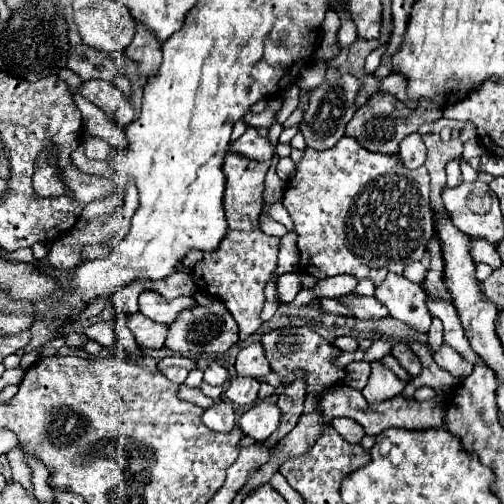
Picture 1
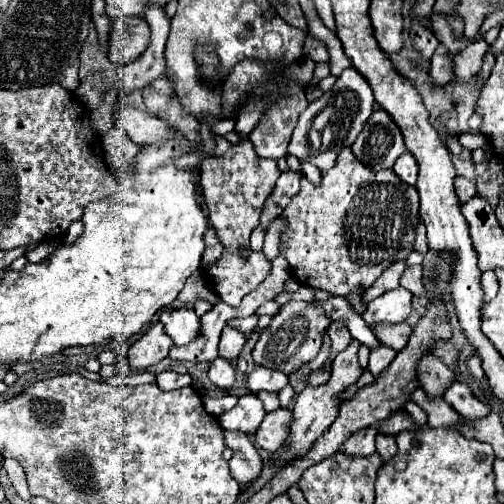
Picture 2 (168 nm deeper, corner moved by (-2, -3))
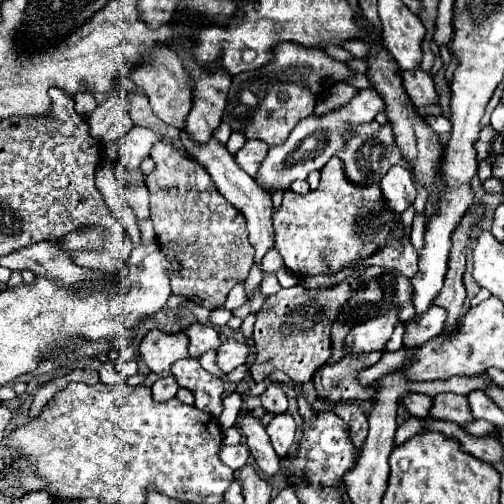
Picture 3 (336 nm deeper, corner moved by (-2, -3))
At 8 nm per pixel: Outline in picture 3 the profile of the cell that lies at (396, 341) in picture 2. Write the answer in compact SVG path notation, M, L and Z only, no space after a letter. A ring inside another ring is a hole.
M433 305L417 321L405 323L405 337L403 337L405 347L417 347L417 345L427 343L431 337L435 337L443 331L445 321L447 321L447 311L439 305Z

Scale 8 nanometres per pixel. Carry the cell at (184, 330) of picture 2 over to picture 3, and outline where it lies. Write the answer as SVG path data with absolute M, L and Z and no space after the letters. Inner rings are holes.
M189 325L185 329L191 345L189 345L189 355L199 359L201 355L205 355L207 351L217 351L217 347L221 345L219 333L211 327L211 325Z

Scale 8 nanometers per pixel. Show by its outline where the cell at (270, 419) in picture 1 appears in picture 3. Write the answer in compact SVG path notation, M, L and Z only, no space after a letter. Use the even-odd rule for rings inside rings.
M283 413L283 415L275 415L271 419L271 423L267 425L267 433L269 433L269 439L273 443L273 449L279 457L285 457L289 453L289 447L293 445L295 438L296 424L289 415L289 413Z

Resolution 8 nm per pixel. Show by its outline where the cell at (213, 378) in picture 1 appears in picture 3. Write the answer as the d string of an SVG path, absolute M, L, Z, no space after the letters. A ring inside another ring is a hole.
M227 337L227 341L221 343L217 351L217 365L223 369L223 373L233 371L235 367L243 365L249 357L249 347L245 341L239 341L235 337Z

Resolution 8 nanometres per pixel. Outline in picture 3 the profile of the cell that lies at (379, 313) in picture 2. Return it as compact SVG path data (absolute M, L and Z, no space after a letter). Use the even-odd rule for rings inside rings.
M391 311L377 319L369 319L365 323L355 325L343 341L347 353L363 355L363 353L371 353L371 351L383 351L387 341L391 339L395 323L397 323L397 313Z

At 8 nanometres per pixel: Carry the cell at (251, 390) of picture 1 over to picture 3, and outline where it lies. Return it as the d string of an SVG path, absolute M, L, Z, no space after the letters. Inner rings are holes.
M245 411L243 415L239 415L239 425L243 429L243 433L247 435L247 447L249 453L255 461L255 465L259 467L259 471L265 477L273 477L279 471L279 457L275 453L275 449L271 449L271 441L267 437L265 427L259 423L259 419L251 417L249 411Z

